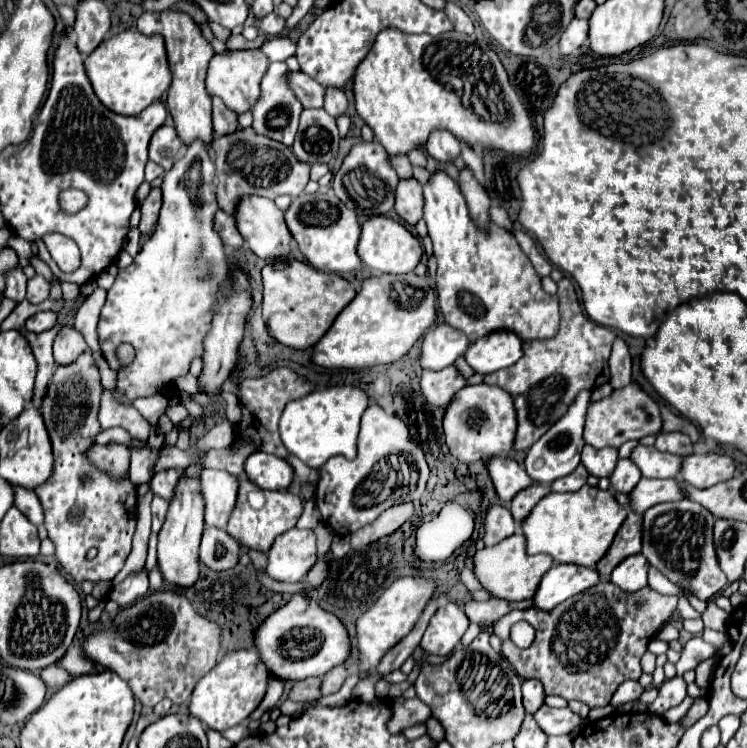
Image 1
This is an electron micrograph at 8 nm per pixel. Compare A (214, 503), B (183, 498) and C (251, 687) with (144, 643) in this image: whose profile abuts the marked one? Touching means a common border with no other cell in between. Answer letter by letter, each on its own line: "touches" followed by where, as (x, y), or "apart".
A: apart
B: touches (176, 588)
C: touches (203, 676)

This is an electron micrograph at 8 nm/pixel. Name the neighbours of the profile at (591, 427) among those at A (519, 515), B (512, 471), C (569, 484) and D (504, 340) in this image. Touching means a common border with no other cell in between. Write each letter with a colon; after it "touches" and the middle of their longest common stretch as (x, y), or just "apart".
A: apart
B: apart
C: apart
D: apart

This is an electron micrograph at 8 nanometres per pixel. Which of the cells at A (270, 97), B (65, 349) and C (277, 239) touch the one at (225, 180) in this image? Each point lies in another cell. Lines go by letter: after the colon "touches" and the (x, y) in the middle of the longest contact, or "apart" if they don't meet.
A: touches (269, 138)
B: apart
C: touches (252, 194)

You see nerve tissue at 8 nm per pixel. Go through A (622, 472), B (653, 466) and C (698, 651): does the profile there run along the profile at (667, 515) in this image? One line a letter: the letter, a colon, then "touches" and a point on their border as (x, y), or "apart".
A: apart
B: apart
C: apart

